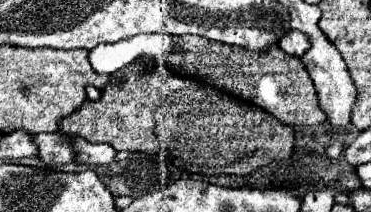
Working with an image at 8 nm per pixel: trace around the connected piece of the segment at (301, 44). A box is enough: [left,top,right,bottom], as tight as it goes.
[279,30,309,58]

